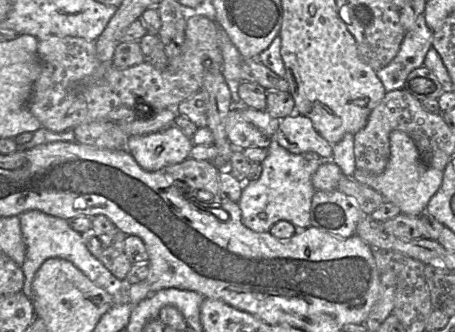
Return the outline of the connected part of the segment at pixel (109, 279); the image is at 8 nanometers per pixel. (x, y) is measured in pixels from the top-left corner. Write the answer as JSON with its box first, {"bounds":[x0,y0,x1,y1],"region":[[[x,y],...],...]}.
{"bounds":[19,210,125,298],"region":[[[30,210],[21,213],[19,216],[22,236],[26,247],[25,260],[20,266],[24,274],[22,293],[32,298],[32,283],[36,272],[49,258],[63,258],[72,262],[91,281],[111,295],[118,294],[125,284],[124,280],[115,277],[101,261],[94,257],[87,249],[81,233],[75,231],[67,219],[52,216],[39,210]]]}

